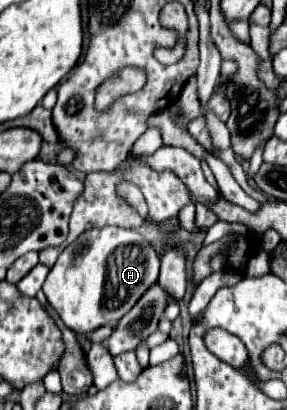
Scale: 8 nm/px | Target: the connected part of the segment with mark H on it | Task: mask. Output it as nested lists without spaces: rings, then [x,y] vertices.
[[[103,227],[103,229],[89,229],[77,237],[71,245],[63,249],[57,263],[49,269],[49,275],[43,283],[43,293],[59,315],[59,319],[77,335],[87,335],[103,325],[117,323],[135,303],[137,299],[157,281],[159,275],[159,255],[149,241],[145,241],[133,229],[121,227]]]

